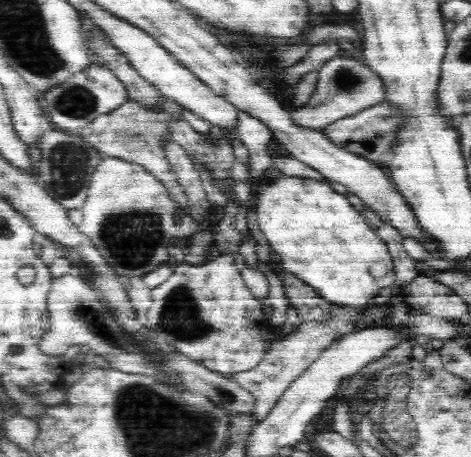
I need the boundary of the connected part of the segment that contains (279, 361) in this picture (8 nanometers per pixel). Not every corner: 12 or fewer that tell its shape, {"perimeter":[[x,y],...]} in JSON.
{"perimeter":[[355,312],[277,332],[254,367],[227,375],[262,422],[298,375],[357,329]]}

